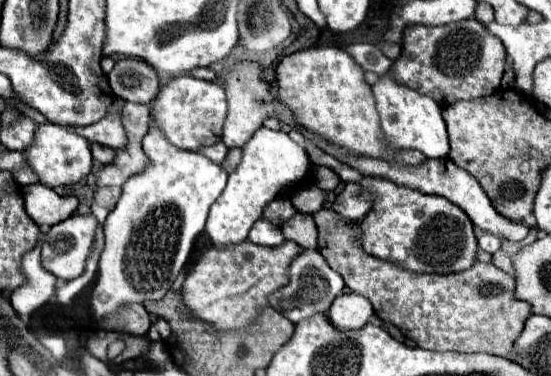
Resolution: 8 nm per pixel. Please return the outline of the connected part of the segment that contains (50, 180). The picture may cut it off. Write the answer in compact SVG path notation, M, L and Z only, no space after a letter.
M58 124L38 126L36 138L34 138L32 146L28 146L24 150L24 154L26 154L26 160L32 166L32 170L38 174L40 184L50 186L50 188L76 184L82 178L86 178L92 170L92 154L90 154L88 140Z

